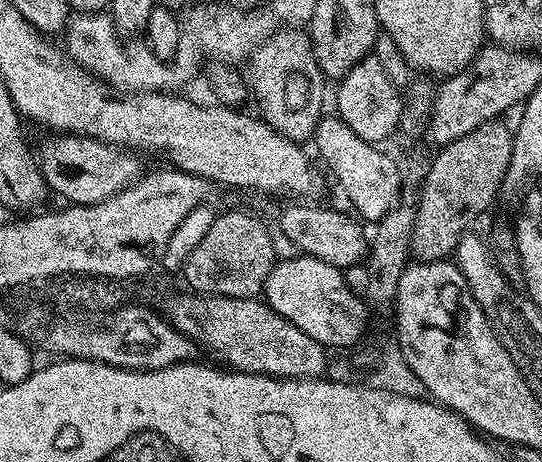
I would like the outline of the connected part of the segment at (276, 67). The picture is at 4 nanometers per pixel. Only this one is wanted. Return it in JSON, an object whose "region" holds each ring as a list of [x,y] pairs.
{"region":[[[279,29],[273,35],[262,40],[251,53],[248,66],[248,83],[252,88],[252,99],[258,102],[257,114],[276,133],[280,133],[286,139],[291,139],[294,143],[302,145],[313,140],[314,130],[318,128],[318,123],[324,118],[322,111],[322,83],[324,76],[320,65],[314,56],[314,47],[310,44],[309,34],[302,29]]]}

